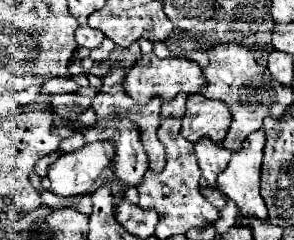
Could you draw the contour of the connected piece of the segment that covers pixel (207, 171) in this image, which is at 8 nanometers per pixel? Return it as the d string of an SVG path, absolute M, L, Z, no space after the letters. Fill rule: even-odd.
M202 139L202 143L196 143L194 149L196 149L202 177L206 179L208 187L216 187L216 177L218 177L218 173L222 173L226 169L232 153L226 151L224 147L214 147L214 143L210 143L210 139Z

